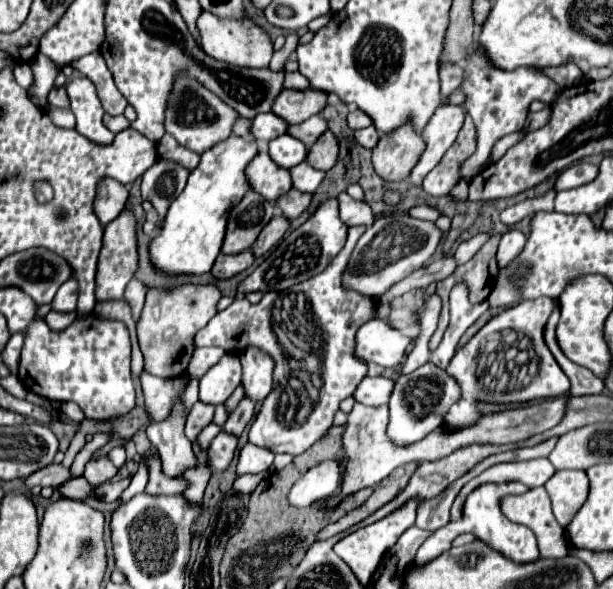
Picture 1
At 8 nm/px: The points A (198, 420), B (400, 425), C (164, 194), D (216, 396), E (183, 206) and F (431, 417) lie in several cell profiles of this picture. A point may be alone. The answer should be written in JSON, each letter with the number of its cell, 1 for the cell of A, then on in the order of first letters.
{"A":1,"B":2,"C":3,"D":4,"E":5,"F":2}

